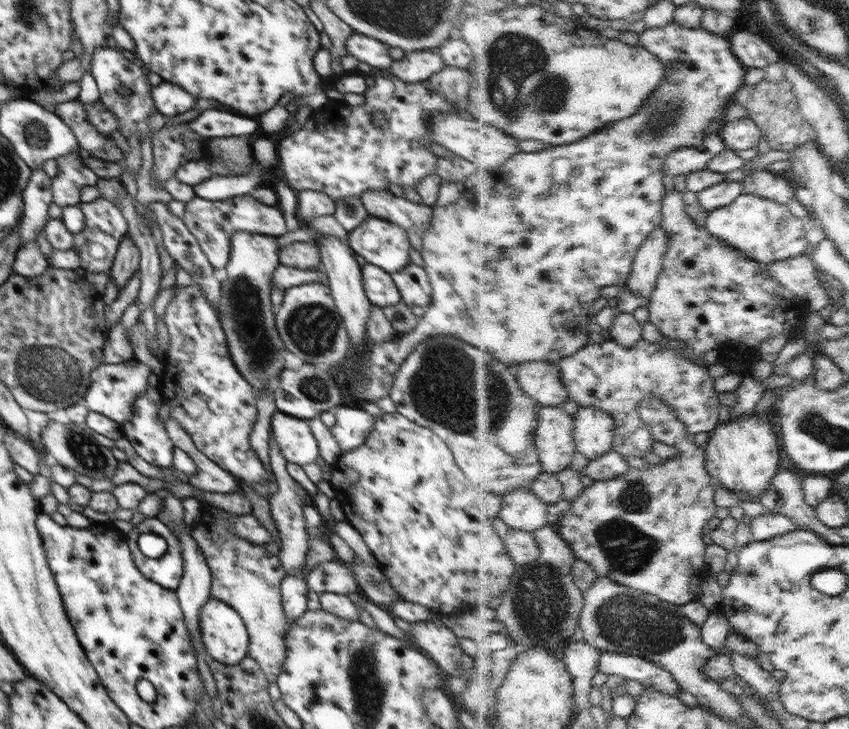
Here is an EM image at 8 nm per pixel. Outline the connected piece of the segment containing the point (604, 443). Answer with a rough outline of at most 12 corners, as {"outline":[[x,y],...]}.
{"outline":[[586,406],[575,422],[578,452],[592,461],[613,450],[618,422]]}

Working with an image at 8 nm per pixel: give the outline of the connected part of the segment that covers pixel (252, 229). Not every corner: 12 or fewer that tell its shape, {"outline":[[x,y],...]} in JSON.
{"outline":[[249,194],[194,196],[183,222],[215,269],[227,265],[236,232],[280,237],[279,206]]}

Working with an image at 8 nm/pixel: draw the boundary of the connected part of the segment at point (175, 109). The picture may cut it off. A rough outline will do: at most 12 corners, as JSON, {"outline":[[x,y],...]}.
{"outline":[[164,80],[152,87],[156,110],[167,119],[197,102],[180,85]]}

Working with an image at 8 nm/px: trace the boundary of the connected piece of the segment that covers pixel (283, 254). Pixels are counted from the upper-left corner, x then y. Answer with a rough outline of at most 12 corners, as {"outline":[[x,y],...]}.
{"outline":[[313,242],[279,249],[279,264],[300,270],[321,267]]}

